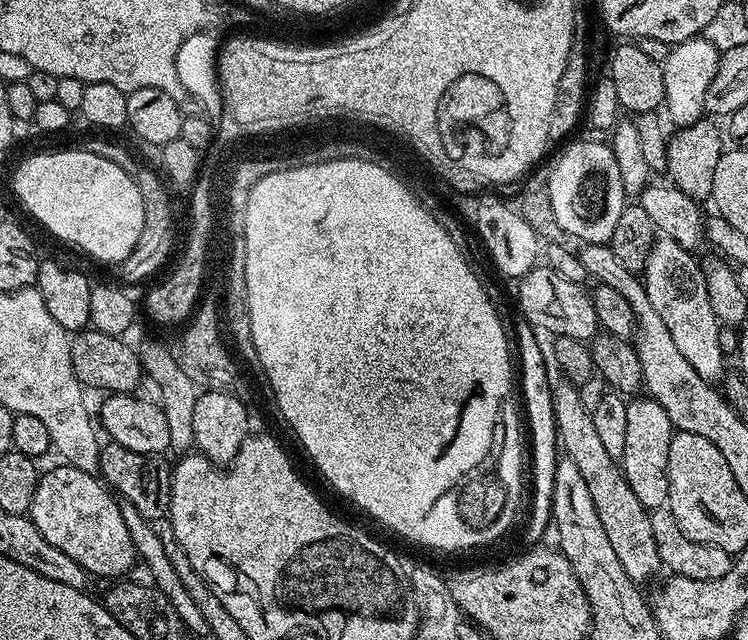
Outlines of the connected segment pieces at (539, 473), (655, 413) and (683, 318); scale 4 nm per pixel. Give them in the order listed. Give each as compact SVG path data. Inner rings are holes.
M523 318L517 319L516 336L514 332L514 344L518 349L518 380L520 376L520 392L524 395L524 404L522 400L522 416L526 421L526 440L532 443L532 505L528 508L528 521L524 524L525 545L536 546L541 543L544 535L549 535L552 518L552 499L554 498L554 470L558 459L558 439L555 422L554 402L552 401L553 381L548 380L548 364L546 352L540 349L540 344L536 341L538 335L537 329Z
M647 394L628 400L626 406L626 446L618 457L621 471L635 497L644 508L663 508L668 502L670 478L666 474L666 458L670 458L670 442L674 429L659 402Z
M659 237L655 239L642 269L642 281L652 307L667 327L680 353L703 380L712 384L725 375L726 356L720 348L721 325L710 305L703 265L693 256L689 249L678 245L673 239Z

